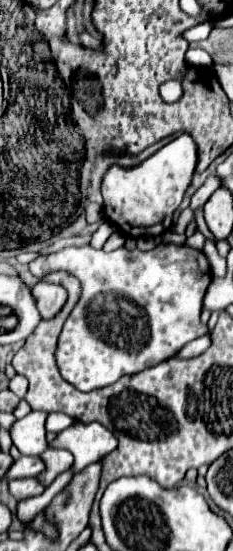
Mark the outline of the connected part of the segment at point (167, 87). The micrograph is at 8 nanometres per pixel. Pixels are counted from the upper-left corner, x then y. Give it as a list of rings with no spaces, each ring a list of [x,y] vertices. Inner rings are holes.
[[[174,79],[163,83],[159,88],[159,92],[165,102],[176,102],[182,96],[183,89],[181,82]],[[173,84],[177,84],[177,88]]]

